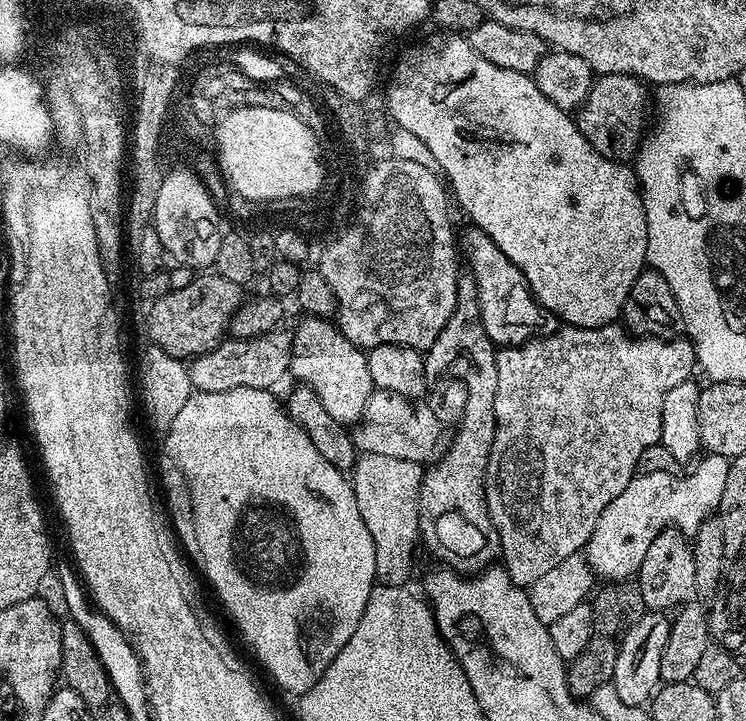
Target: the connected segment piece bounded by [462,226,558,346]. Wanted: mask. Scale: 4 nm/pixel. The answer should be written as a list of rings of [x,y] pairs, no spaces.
[[[472,226],[462,240],[462,256],[468,259],[467,271],[472,273],[478,286],[478,302],[482,310],[482,322],[486,334],[490,334],[493,345],[519,346],[534,340],[538,336],[549,336],[558,327],[556,316],[548,312],[536,301],[532,291],[528,289],[526,278],[498,246],[483,232]]]

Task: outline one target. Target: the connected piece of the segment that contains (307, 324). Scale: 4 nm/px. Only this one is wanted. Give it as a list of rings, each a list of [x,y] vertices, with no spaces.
[[[316,314],[304,318],[301,324],[295,325],[295,329],[296,333],[292,343],[291,375],[293,377],[296,375],[295,379],[299,383],[310,386],[310,390],[314,390],[314,394],[318,394],[318,399],[322,401],[322,406],[326,406],[326,411],[330,413],[330,418],[334,418],[334,422],[345,426],[355,426],[362,418],[362,414],[366,410],[366,402],[374,391],[365,349],[350,343],[331,319],[321,318]]]

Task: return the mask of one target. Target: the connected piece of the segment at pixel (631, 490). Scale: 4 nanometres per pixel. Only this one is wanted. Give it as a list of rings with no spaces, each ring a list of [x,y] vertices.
[[[711,454],[703,457],[705,460],[693,470],[689,476],[685,474],[673,474],[671,472],[659,472],[658,474],[646,474],[645,472],[633,476],[632,481],[602,510],[598,522],[594,526],[594,534],[590,534],[587,544],[582,552],[589,566],[601,581],[627,580],[635,577],[642,566],[642,558],[646,558],[646,550],[650,550],[650,542],[658,538],[658,534],[665,528],[673,527],[677,532],[695,534],[700,531],[704,521],[719,509],[722,502],[722,490],[726,490],[726,474],[730,463],[727,456],[714,456]]]

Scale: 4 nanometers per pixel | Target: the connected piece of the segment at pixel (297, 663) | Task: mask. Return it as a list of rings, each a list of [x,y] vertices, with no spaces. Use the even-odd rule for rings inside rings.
[[[235,388],[234,390],[218,390],[217,392],[198,392],[193,391],[192,396],[186,402],[186,406],[182,406],[182,411],[178,414],[178,418],[174,418],[174,422],[166,429],[166,435],[170,437],[172,443],[172,451],[176,455],[176,461],[184,464],[191,470],[192,477],[196,484],[196,494],[192,500],[199,502],[202,507],[202,529],[200,530],[202,550],[206,557],[206,562],[210,562],[209,575],[206,577],[207,583],[212,583],[212,588],[216,591],[218,599],[224,603],[226,611],[232,615],[234,623],[240,627],[240,632],[244,635],[246,643],[252,647],[254,655],[260,659],[260,664],[276,679],[276,684],[280,688],[285,688],[288,692],[296,692],[295,694],[303,694],[308,692],[314,686],[314,682],[318,682],[322,678],[322,674],[330,666],[330,662],[334,662],[334,658],[338,654],[338,650],[342,650],[342,646],[346,646],[346,642],[350,642],[350,634],[354,634],[354,630],[358,627],[358,618],[362,618],[362,610],[366,610],[366,602],[370,598],[374,585],[377,583],[375,574],[375,548],[374,540],[370,536],[370,531],[366,528],[365,522],[362,520],[362,514],[359,513],[358,502],[355,501],[355,490],[352,488],[352,481],[345,473],[337,470],[334,466],[330,466],[330,462],[326,462],[326,458],[322,458],[322,454],[318,454],[318,450],[314,446],[314,442],[310,442],[310,438],[306,438],[306,430],[302,430],[302,426],[298,426],[298,422],[294,422],[288,417],[288,409],[283,403],[276,401],[275,391],[267,388]]]

